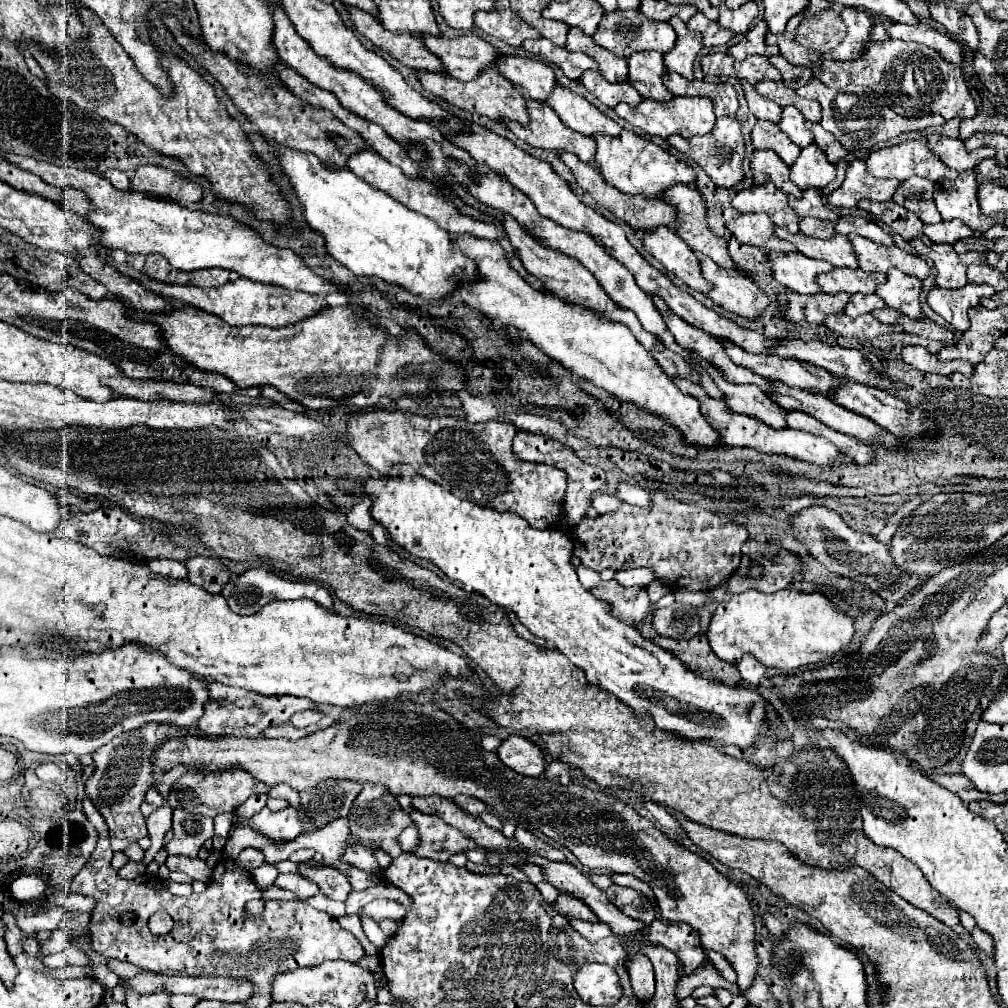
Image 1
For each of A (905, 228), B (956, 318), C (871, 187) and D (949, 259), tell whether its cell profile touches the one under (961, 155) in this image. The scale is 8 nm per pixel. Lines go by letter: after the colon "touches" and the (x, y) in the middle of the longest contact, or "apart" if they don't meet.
A: apart
B: apart
C: apart
D: apart

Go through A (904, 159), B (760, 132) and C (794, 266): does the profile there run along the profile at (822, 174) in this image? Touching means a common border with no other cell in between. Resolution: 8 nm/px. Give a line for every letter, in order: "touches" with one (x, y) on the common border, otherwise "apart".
A: apart
B: touches (797, 158)
C: apart

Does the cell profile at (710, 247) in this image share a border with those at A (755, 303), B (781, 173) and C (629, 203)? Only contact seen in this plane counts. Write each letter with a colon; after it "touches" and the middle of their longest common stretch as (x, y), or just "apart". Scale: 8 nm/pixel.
A: touches (719, 265)
B: apart
C: touches (676, 210)

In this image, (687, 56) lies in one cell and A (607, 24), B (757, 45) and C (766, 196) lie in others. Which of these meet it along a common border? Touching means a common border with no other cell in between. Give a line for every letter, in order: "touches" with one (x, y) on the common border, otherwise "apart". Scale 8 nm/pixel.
A: touches (674, 34)
B: apart
C: apart

